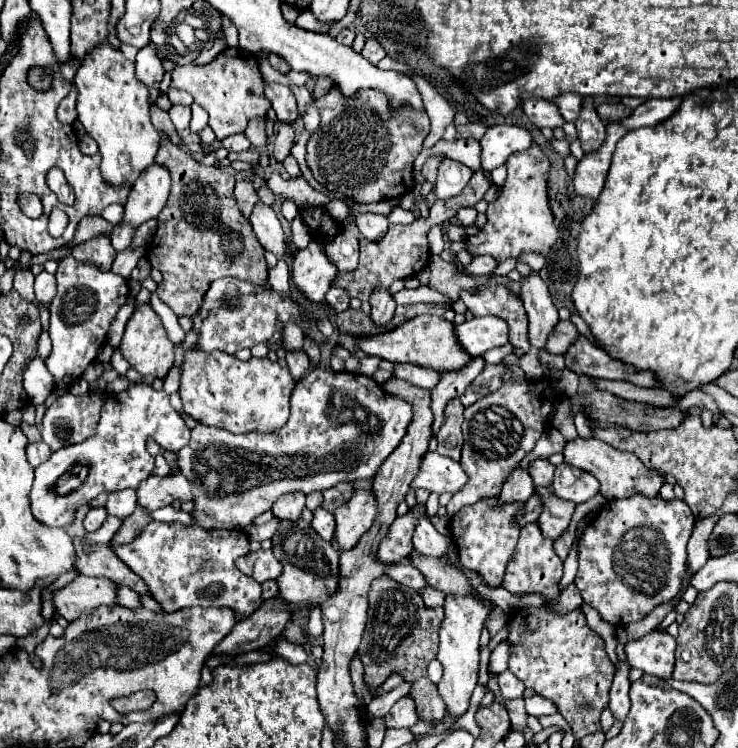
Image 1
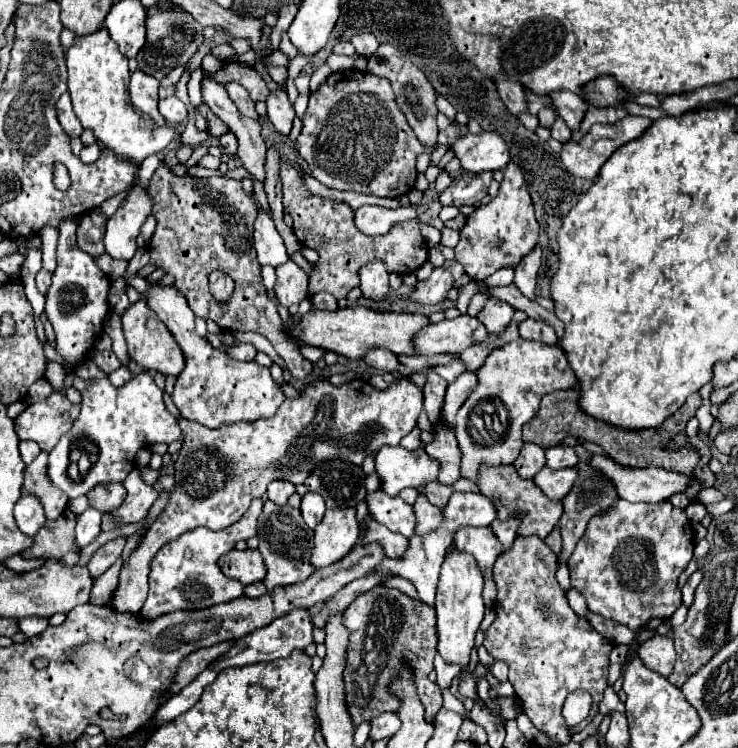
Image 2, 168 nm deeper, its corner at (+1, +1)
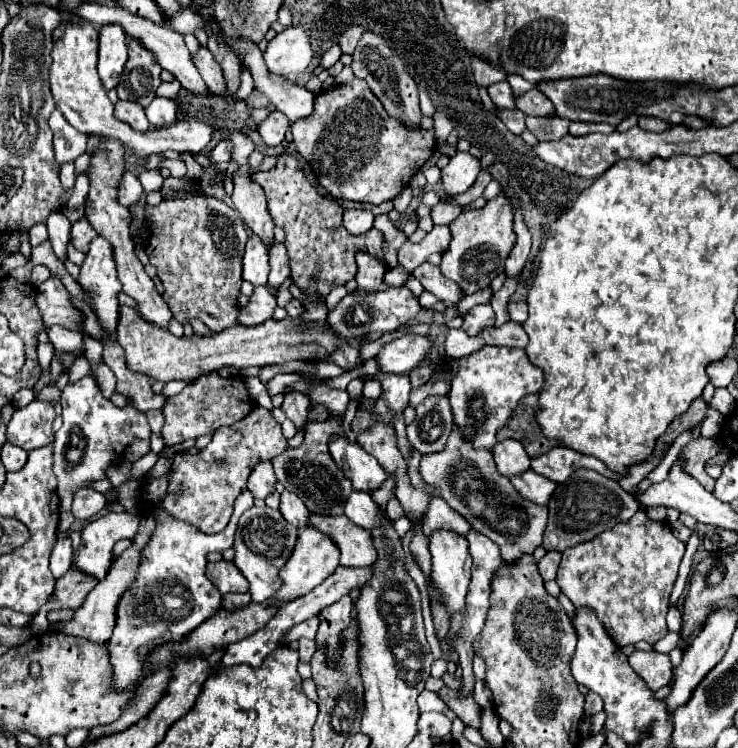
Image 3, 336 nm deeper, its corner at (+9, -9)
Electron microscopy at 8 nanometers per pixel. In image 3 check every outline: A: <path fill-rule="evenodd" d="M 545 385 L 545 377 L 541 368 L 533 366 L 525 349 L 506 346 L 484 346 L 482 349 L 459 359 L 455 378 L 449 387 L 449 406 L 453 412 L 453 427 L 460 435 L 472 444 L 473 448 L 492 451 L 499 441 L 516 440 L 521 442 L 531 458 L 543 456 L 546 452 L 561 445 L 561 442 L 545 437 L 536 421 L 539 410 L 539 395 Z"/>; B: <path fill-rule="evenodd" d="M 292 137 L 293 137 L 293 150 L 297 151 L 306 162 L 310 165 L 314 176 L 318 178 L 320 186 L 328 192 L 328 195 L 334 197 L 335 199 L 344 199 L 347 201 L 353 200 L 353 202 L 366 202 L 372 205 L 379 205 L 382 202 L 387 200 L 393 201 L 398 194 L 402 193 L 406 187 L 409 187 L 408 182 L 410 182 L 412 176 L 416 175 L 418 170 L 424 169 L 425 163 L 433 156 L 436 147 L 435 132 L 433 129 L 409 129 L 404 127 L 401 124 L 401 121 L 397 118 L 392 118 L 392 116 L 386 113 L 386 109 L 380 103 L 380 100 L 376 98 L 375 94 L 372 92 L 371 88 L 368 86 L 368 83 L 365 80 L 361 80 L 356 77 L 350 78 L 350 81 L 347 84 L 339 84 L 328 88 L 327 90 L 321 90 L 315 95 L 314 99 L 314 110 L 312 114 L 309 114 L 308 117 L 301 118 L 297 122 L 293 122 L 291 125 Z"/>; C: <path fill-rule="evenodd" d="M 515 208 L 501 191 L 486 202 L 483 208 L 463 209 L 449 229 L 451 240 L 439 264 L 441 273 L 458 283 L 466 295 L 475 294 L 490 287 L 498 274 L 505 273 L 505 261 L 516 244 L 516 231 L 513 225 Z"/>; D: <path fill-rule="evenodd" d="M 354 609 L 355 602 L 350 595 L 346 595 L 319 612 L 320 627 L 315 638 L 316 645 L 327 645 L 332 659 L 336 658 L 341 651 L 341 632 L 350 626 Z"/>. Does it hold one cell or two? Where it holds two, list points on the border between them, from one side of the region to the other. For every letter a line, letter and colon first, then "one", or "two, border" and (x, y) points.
A: two, border (538, 395), (525, 395), (517, 403), (512, 415), (496, 433), (498, 441)
B: one
C: one
D: one

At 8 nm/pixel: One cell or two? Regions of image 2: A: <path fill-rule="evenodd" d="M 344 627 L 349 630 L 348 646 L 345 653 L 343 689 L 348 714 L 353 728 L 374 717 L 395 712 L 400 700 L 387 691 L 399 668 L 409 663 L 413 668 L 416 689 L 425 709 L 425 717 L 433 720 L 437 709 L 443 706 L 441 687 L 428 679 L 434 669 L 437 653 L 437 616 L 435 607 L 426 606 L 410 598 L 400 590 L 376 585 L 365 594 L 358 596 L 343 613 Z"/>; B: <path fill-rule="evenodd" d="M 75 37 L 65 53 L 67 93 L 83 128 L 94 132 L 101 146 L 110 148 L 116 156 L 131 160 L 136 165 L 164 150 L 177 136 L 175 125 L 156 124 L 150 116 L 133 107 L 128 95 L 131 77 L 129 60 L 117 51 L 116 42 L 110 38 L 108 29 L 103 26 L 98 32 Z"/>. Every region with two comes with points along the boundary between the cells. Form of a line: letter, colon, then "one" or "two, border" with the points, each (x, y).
A: one
B: one

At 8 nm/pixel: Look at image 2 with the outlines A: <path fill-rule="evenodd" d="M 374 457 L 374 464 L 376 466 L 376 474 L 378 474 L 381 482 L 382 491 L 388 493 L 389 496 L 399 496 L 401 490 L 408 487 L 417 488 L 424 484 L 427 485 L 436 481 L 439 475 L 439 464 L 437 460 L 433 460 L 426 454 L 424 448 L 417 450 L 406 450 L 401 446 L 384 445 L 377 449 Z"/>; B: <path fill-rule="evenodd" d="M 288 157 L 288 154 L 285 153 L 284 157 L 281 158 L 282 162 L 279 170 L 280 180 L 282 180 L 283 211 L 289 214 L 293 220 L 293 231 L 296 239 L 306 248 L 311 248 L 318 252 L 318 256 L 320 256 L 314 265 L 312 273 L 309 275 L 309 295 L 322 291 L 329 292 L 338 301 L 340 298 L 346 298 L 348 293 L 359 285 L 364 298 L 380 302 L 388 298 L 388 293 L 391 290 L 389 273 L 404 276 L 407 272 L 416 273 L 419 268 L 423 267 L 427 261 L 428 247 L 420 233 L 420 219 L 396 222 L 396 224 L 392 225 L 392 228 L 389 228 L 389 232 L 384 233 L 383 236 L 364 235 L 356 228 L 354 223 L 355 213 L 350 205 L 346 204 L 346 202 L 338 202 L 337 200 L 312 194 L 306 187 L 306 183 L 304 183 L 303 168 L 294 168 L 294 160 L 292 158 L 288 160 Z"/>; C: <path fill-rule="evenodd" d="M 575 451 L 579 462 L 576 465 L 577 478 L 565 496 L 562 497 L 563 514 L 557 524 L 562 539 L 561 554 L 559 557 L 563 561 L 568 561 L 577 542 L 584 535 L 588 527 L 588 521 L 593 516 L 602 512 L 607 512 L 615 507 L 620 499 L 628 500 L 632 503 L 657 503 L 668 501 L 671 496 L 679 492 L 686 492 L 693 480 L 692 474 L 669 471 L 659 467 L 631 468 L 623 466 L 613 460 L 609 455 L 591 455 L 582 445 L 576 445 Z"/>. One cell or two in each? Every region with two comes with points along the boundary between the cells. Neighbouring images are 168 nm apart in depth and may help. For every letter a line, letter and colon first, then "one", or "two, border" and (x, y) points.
A: one
B: two, border (388, 273), (386, 265), (380, 259), (369, 260), (358, 271), (359, 284)
C: two, border (592, 455), (590, 462), (612, 482), (621, 498)

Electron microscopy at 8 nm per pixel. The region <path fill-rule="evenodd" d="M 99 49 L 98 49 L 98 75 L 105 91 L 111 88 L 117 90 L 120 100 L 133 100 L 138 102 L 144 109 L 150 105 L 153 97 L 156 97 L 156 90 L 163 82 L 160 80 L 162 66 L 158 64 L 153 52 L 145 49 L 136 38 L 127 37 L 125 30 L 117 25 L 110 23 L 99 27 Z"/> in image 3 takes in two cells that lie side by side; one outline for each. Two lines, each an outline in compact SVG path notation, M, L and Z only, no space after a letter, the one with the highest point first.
M110 23L98 29L98 75L105 91L110 91L119 84L124 66L128 62L127 34L117 23Z
M127 37L127 43L128 62L115 89L120 100L133 100L145 109L156 97L156 90L163 82L160 80L163 69L153 57L153 52L145 49L136 38Z

